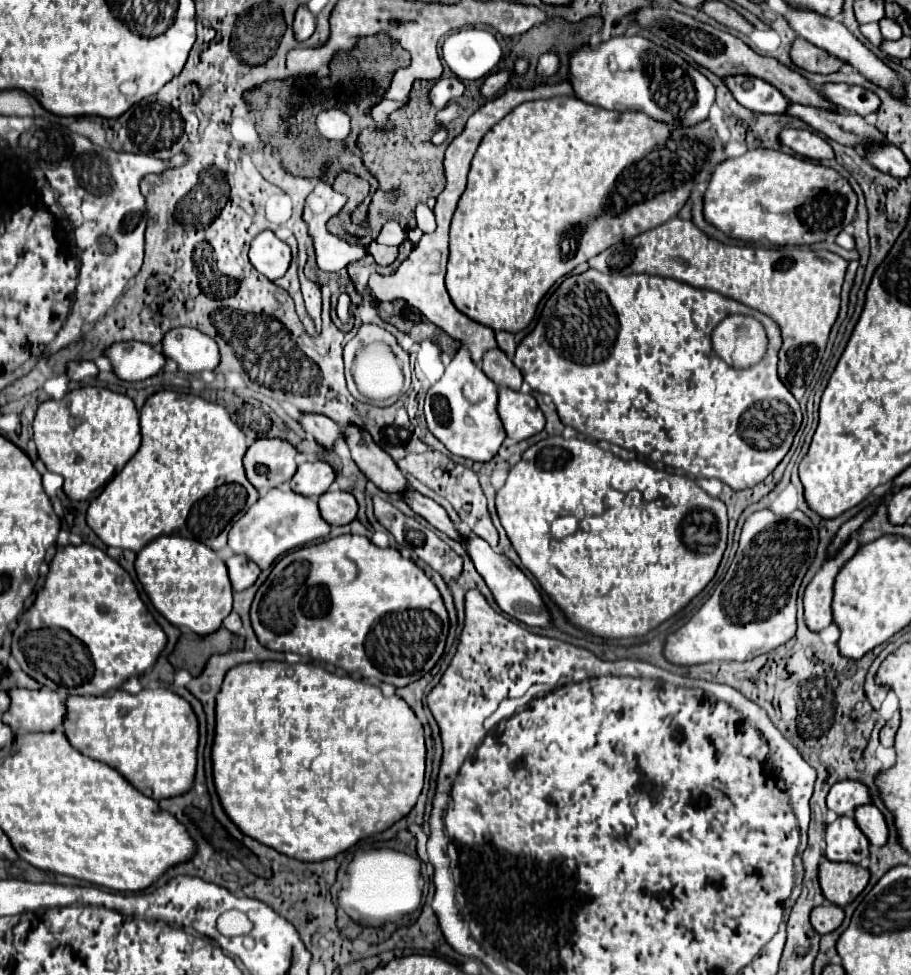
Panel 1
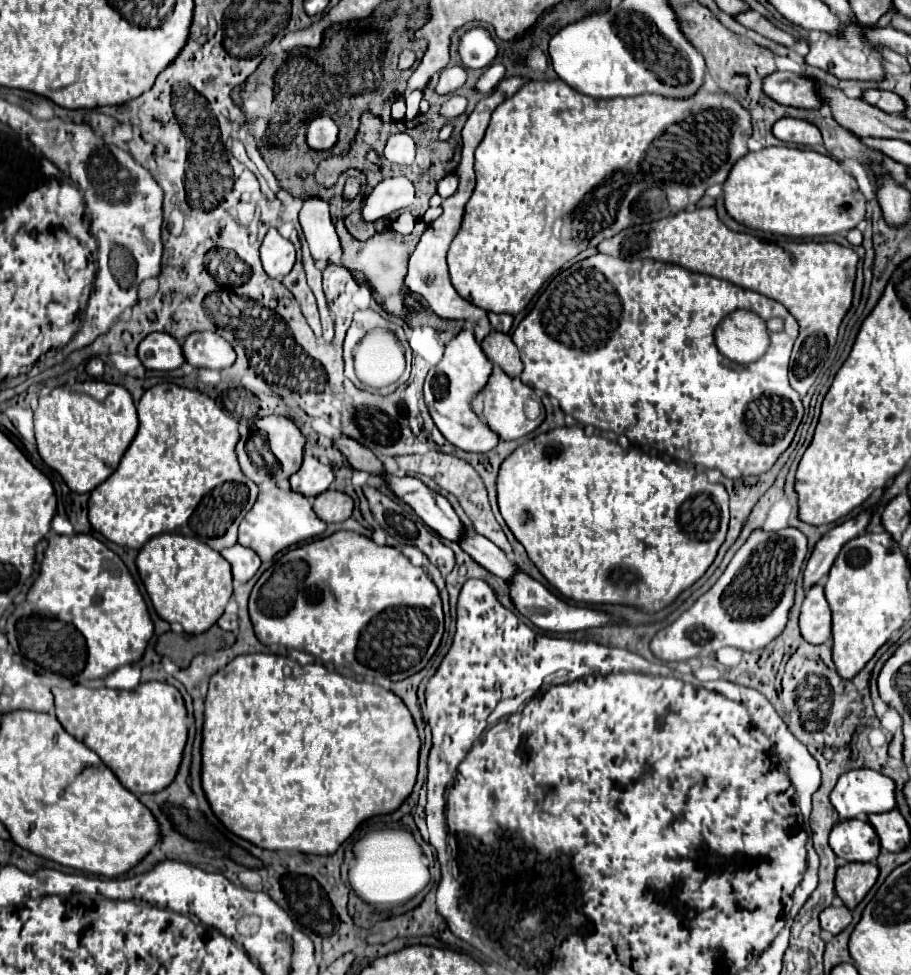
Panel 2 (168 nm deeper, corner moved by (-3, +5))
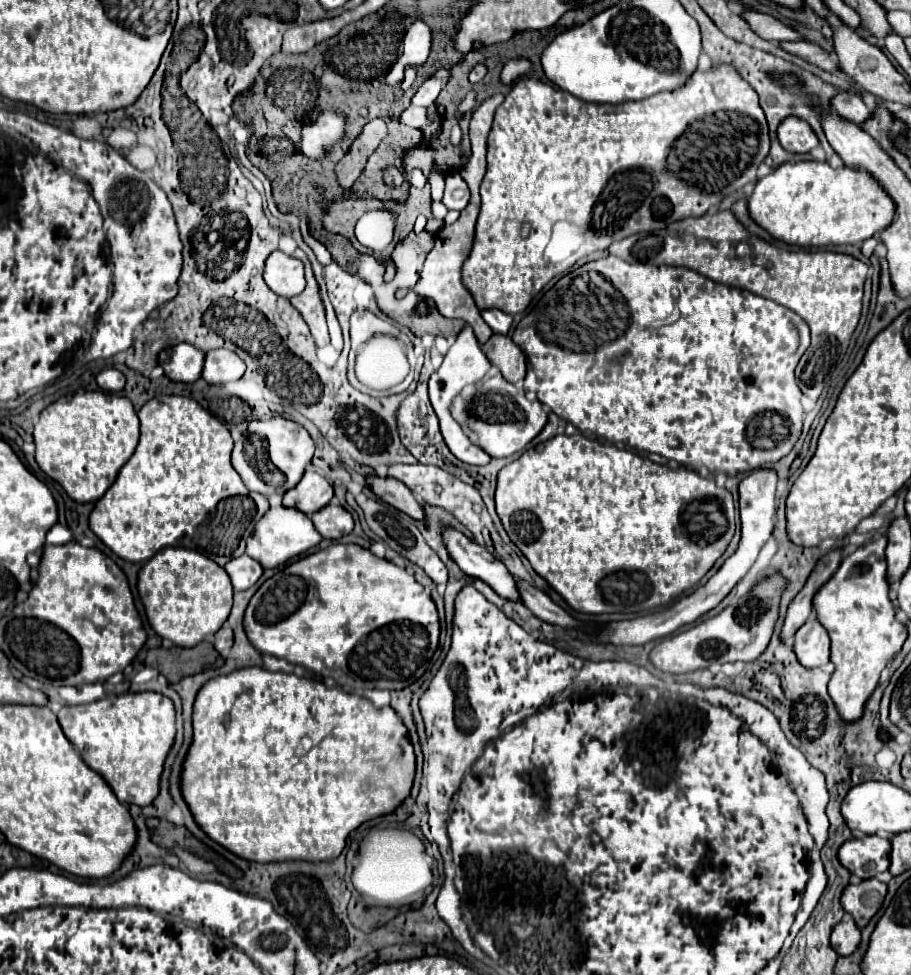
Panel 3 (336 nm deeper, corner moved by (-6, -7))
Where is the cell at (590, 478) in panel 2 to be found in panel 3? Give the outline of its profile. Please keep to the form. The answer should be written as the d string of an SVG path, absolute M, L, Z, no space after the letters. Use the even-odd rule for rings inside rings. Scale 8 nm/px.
M583 434L573 436L555 436L535 448L525 450L517 460L507 464L497 478L497 492L495 492L495 504L497 514L503 522L505 532L509 534L511 542L525 554L525 558L531 562L533 570L547 580L547 584L561 594L561 598L577 612L583 614L611 614L611 612L625 612L625 610L649 610L655 606L667 606L675 602L683 592L691 590L715 564L717 558L723 556L725 548L729 546L733 532L735 532L735 510L733 510L733 498L725 488L717 488L713 480L703 478L695 474L693 470L687 470L683 466L671 468L665 464L657 464L651 460L645 460L637 454L631 454L627 450L621 450L617 446L603 446L595 440L585 438Z

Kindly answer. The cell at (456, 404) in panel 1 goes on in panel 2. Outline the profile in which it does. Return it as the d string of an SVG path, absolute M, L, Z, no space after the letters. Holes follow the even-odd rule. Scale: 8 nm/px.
M462 330L460 334L456 334L446 344L444 356L438 362L438 366L428 370L428 376L424 382L426 406L438 430L442 432L442 436L460 450L484 454L484 452L490 452L498 444L498 436L492 430L488 430L488 426L482 424L480 418L470 408L472 396L482 390L490 374L492 374L492 362L482 352L472 330Z

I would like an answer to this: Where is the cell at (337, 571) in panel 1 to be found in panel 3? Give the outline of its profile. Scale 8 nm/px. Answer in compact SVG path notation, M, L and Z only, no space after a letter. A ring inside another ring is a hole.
M333 544L325 550L313 552L293 564L289 564L287 568L283 568L281 572L277 572L275 576L271 576L269 580L265 580L261 584L261 588L253 594L247 612L245 612L245 632L251 640L251 644L261 652L261 654L271 654L277 658L285 658L291 664L301 664L309 670L313 670L315 674L323 676L323 678L333 678L339 686L343 688L355 688L355 690L365 690L365 688L387 688L387 690L403 690L409 684L413 684L415 680L419 680L427 670L429 670L429 662L439 646L439 614L437 614L437 606L433 602L433 598L429 596L429 592L405 570L395 566L393 562L385 560L385 558L377 558L375 554L371 554L369 550L355 546L355 544Z

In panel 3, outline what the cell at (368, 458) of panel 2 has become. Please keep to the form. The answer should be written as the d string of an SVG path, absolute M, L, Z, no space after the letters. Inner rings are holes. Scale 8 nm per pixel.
M377 474L367 476L367 480L369 480L369 486L377 498L381 498L383 502L395 506L397 510L409 514L411 518L417 518L417 520L423 518L421 504L413 498L413 494L409 492L409 488L403 482L391 478L391 476L381 478Z

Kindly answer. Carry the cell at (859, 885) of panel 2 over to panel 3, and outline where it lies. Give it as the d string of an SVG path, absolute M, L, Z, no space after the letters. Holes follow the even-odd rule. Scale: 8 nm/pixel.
M871 878L859 884L849 884L843 890L841 904L845 912L853 916L855 924L863 928L873 918L873 914L881 908L885 894L887 894L887 886L877 878Z

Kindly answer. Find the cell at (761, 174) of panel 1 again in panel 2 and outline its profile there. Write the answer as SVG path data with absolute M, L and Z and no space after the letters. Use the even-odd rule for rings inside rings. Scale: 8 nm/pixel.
M764 148L750 152L724 182L728 214L752 228L788 238L812 238L848 232L866 216L866 198L856 180L830 156L800 148Z

